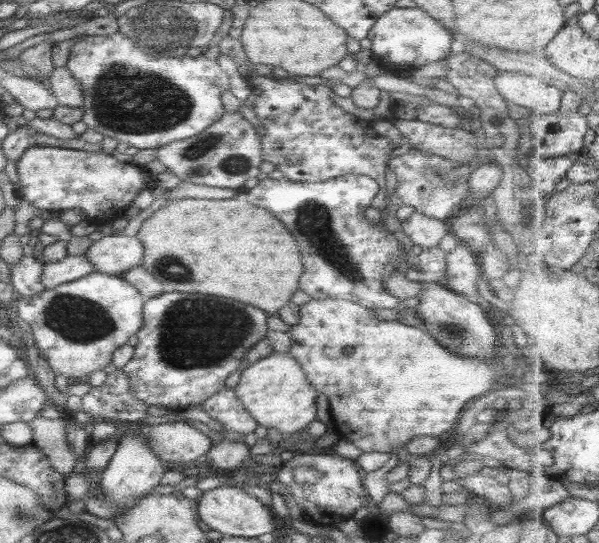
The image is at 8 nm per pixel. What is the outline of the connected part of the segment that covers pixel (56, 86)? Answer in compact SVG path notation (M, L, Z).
M53 67L50 77L48 77L50 85L49 91L58 102L58 106L66 108L78 108L82 106L83 96L80 86L72 75L68 73L66 67Z

